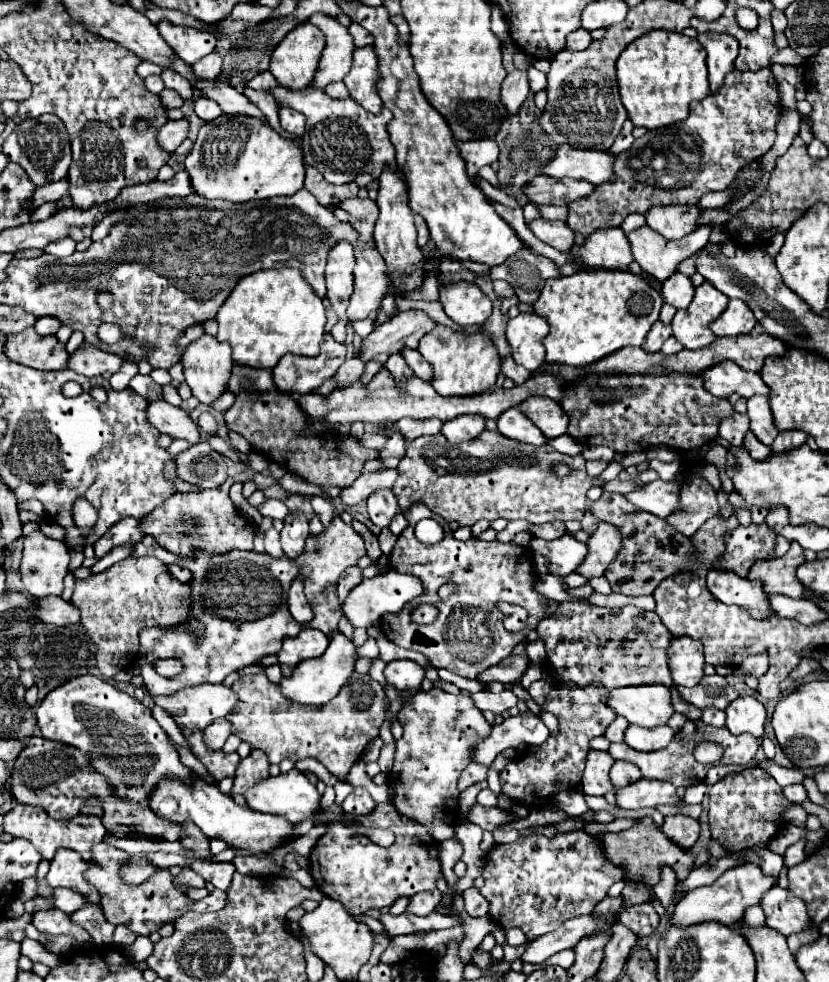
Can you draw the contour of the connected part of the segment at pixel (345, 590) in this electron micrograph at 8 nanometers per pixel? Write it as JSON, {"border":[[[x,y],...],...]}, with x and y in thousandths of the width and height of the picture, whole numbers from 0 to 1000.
{"border":[[[423,576],[421,580],[416,580],[414,587],[409,589],[409,595],[407,595],[409,613],[414,613],[419,609],[419,605],[421,605],[421,601],[428,599],[435,591],[438,591],[438,580],[433,576]]]}

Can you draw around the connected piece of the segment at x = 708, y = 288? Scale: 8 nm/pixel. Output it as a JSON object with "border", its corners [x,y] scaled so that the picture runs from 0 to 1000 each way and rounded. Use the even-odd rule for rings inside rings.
{"border":[[[848,287],[838,293],[838,303],[826,316],[817,316],[809,332],[812,342],[831,356],[843,356],[862,346],[855,330],[877,314],[879,303],[860,289]]]}

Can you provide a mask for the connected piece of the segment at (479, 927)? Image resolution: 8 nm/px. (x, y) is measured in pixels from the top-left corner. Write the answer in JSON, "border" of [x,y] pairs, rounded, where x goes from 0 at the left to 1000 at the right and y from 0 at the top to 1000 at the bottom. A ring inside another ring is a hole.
{"border":[[[546,910],[546,927],[551,931],[556,931],[559,935],[559,944],[561,946],[561,954],[554,964],[554,975],[560,983],[565,983],[571,968],[583,958],[584,954],[590,951],[600,940],[590,933],[579,935],[567,934],[560,925],[560,918],[556,910]]]}

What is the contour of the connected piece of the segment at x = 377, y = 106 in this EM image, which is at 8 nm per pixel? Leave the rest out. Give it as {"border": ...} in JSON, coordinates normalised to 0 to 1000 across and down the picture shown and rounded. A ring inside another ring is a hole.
{"border":[[[448,47],[431,49],[426,53],[426,69],[414,79],[416,88],[421,90],[421,98],[435,106],[443,114],[455,116],[462,110],[462,104],[455,96],[455,84],[457,84],[457,59],[452,57],[452,51]]]}

